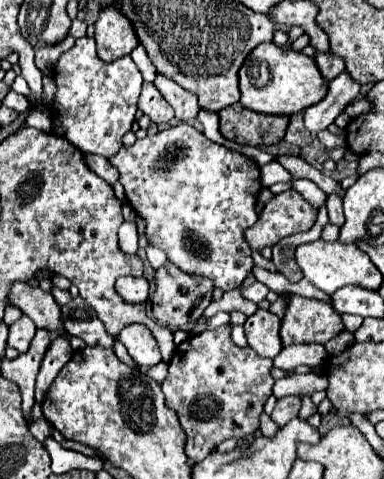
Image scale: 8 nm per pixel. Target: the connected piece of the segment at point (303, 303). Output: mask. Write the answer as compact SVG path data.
M293 294L281 320L281 342L283 346L301 342L325 344L343 328L341 316L331 304Z

